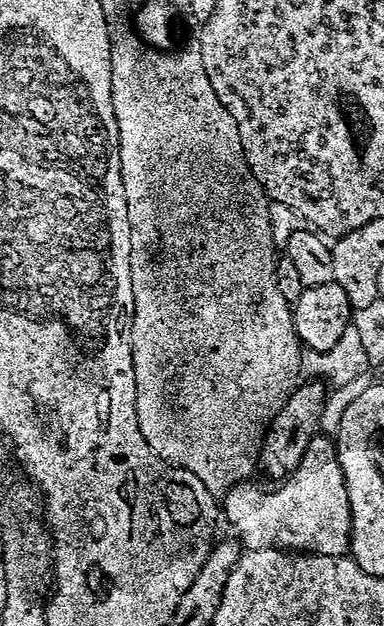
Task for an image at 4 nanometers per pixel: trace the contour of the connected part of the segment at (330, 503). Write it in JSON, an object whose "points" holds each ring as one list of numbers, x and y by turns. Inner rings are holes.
{"points":[[316,435,309,443,307,454,301,459,301,463,291,473,290,477,282,482,280,489,272,493,263,494,252,483,240,483,226,490,224,499,221,501,221,509,227,513,227,521,235,529,243,529,246,525,252,525,259,529,263,537,268,537,268,542,279,543,282,537,291,536,296,541,296,546,307,551,317,553,341,553,346,554,351,544,351,499,347,494,347,479,343,473,343,467,339,462,337,445,324,435]]}

